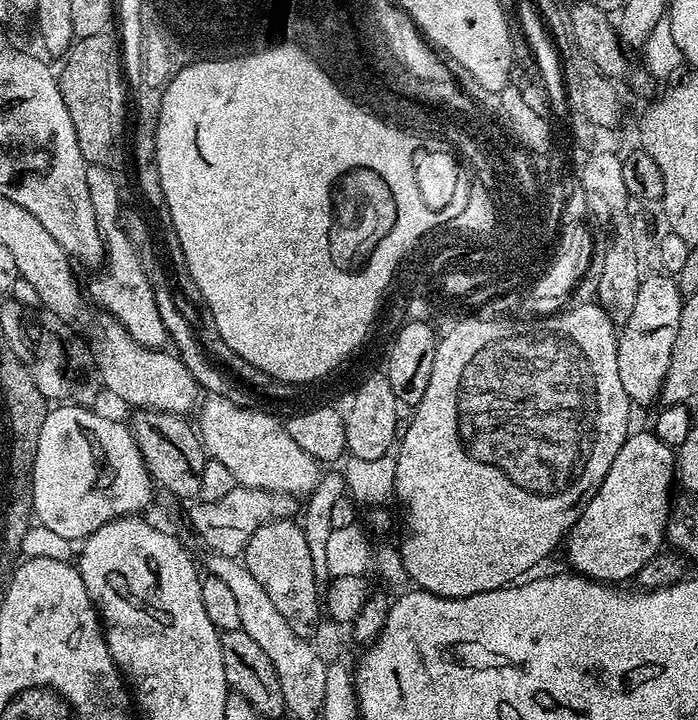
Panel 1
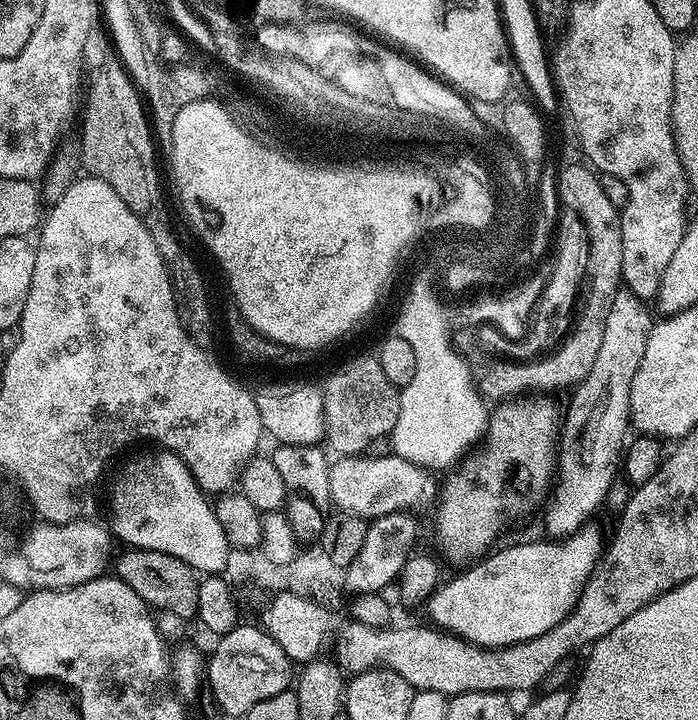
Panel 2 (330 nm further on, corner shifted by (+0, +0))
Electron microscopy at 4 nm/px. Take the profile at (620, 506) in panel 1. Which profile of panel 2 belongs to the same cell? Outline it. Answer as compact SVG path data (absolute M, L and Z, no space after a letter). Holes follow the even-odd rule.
M584 524L572 536L543 538L533 544L512 544L465 567L461 576L454 577L448 585L445 583L432 593L426 605L426 611L432 615L431 623L443 626L461 640L469 640L486 648L505 648L507 644L526 642L530 638L538 638L538 634L546 634L546 630L558 626L558 622L571 614L586 582L600 562L602 540L600 544L600 532L593 524Z

